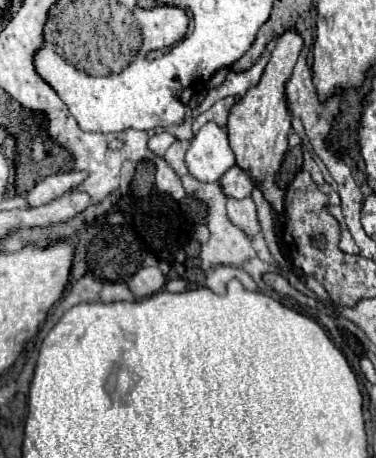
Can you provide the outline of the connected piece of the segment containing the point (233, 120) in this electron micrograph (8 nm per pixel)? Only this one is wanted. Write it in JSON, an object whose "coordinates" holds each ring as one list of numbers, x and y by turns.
{"coordinates":[[290,28,282,36,276,38,276,46,272,50,272,58,264,68,264,74,256,86,252,86,244,98,240,98,228,116,228,138,230,146,236,154,236,164,252,174,256,182,262,184,264,196,270,200,276,214,282,212,284,190,274,184,274,176,288,152,288,132,290,132,290,106,286,100,286,82,292,76,294,64,298,60,300,50,304,48,302,36]]}

